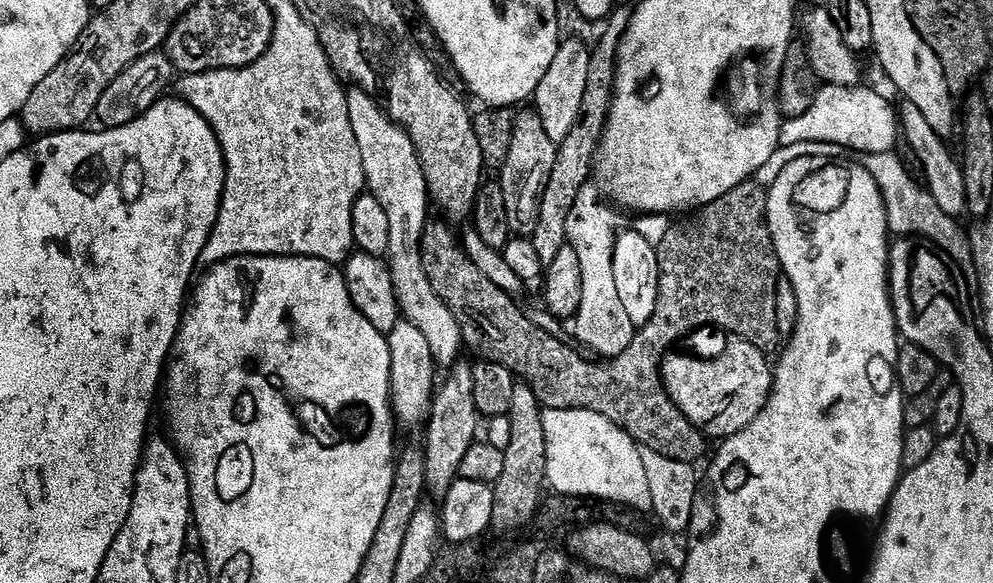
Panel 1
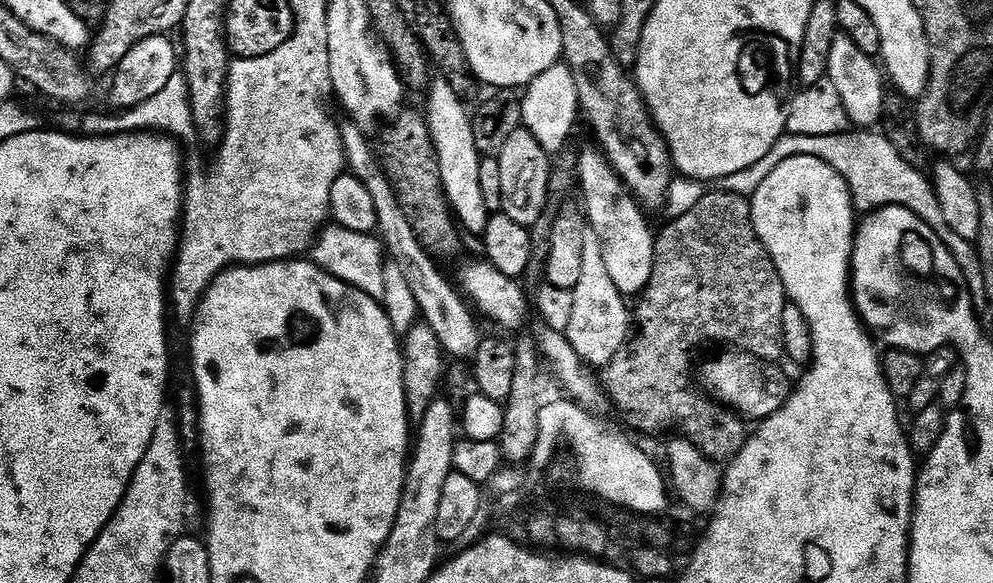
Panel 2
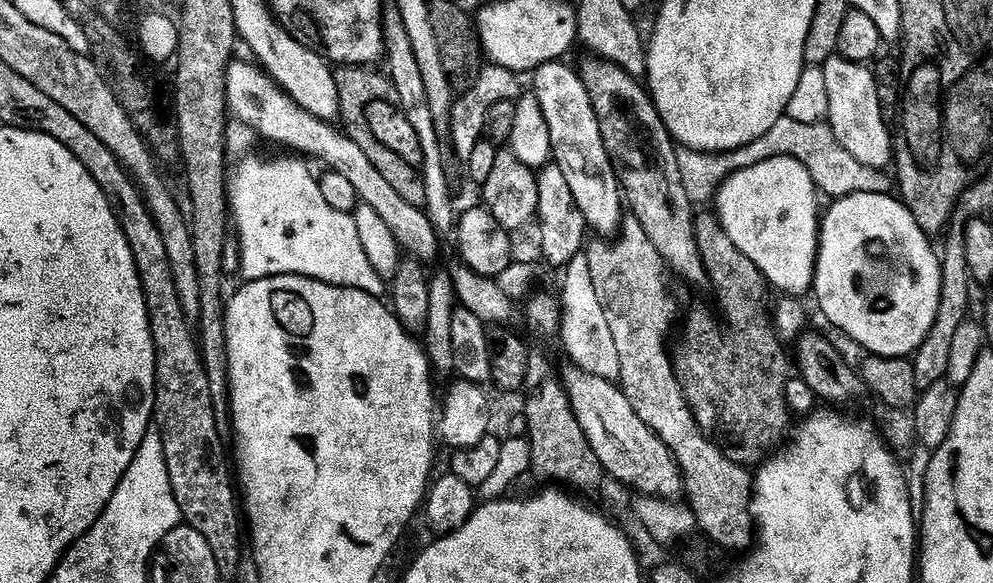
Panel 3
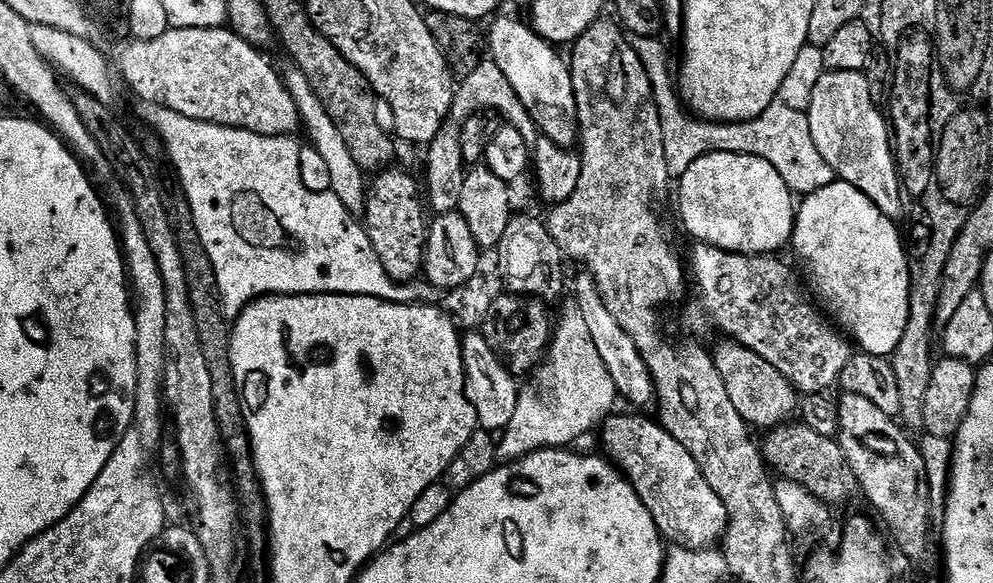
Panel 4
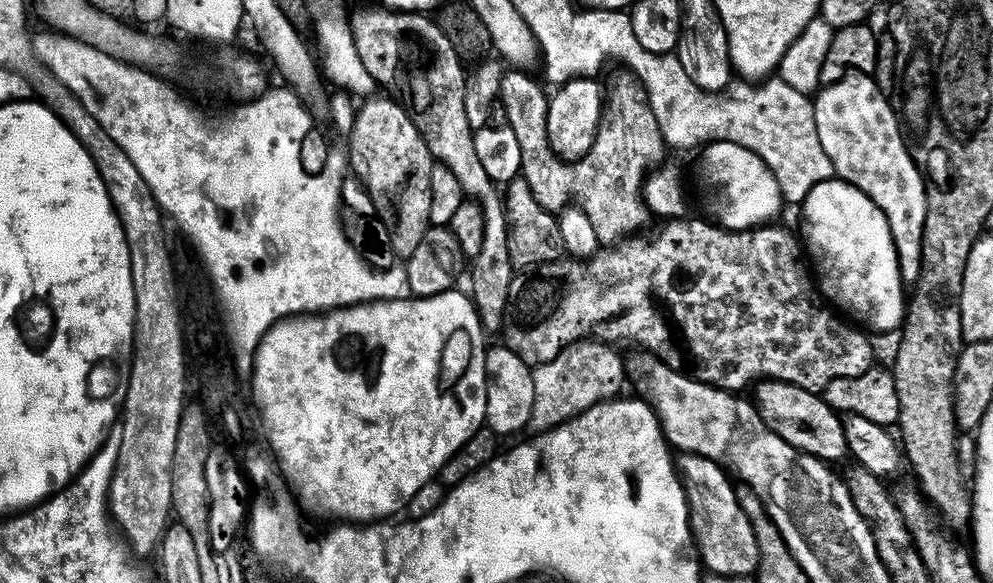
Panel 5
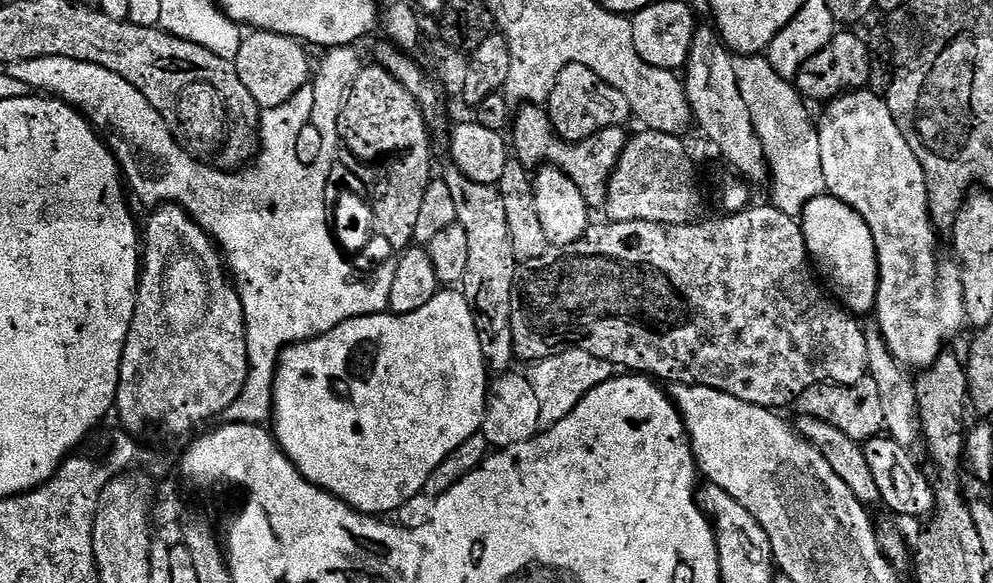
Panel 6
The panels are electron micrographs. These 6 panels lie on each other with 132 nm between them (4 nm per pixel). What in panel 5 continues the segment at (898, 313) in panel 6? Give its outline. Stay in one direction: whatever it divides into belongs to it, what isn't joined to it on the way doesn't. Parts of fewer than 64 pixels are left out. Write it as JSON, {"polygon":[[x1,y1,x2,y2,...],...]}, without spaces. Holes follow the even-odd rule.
{"polygon":[[849,74,837,84,827,85,815,97,818,138,822,142,822,150,826,150,830,158,833,173,841,181,852,184,862,194,868,196,885,215,896,243,902,272,916,274,919,273,920,259,924,253,924,223,928,213,928,195,924,190,924,177,920,175,919,168,912,161,912,153,908,151,906,136,902,131,902,121,893,101,891,104,880,93,879,86,872,79,873,77,868,74]]}

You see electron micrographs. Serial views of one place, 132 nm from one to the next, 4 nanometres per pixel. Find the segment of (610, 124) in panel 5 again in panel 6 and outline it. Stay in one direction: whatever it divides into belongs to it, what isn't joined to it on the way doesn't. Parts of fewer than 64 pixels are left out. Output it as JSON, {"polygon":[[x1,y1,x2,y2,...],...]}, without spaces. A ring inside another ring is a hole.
{"polygon":[[525,103,521,108,524,109,521,112,519,109,515,113,514,123,510,128,510,144,514,149,515,159,525,166,533,166,532,164,540,166,547,162,549,165,563,169,564,173,578,186,578,190,582,190,589,209,603,209,608,198,608,179,612,177,612,171,618,166,622,150,628,145,629,133,624,133,623,127,613,126,603,128,585,140,569,142,563,140,554,130,554,126,548,122,544,124,544,148,527,148,524,145,524,136,528,140,535,138,536,132,532,128,538,127,540,120,542,122,548,120,548,109,539,104,529,103]]}

